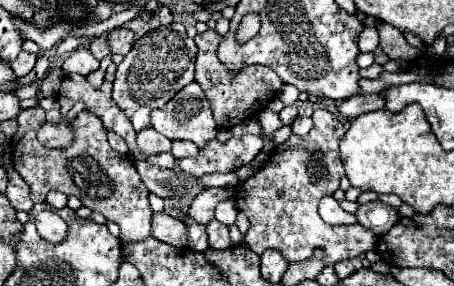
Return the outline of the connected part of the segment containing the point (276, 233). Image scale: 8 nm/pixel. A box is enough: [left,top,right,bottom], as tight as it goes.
[235,108,377,266]

